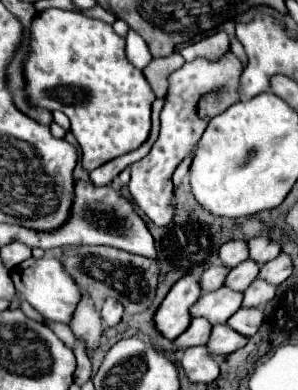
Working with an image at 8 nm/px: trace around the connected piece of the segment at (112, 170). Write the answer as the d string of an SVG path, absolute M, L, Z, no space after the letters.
M155 100L155 102L153 102L153 130L151 130L151 134L149 134L147 142L145 142L143 146L139 146L137 150L127 152L127 154L123 154L123 156L119 156L119 158L113 158L113 160L105 162L103 166L95 168L95 170L91 172L91 182L93 182L93 184L97 184L97 186L107 186L107 184L111 184L111 180L113 180L121 170L125 170L129 164L141 160L141 158L145 158L145 156L149 154L149 150L153 148L153 144L157 142L157 136L159 136L159 117L161 110L163 110L163 104L165 104L165 100Z

